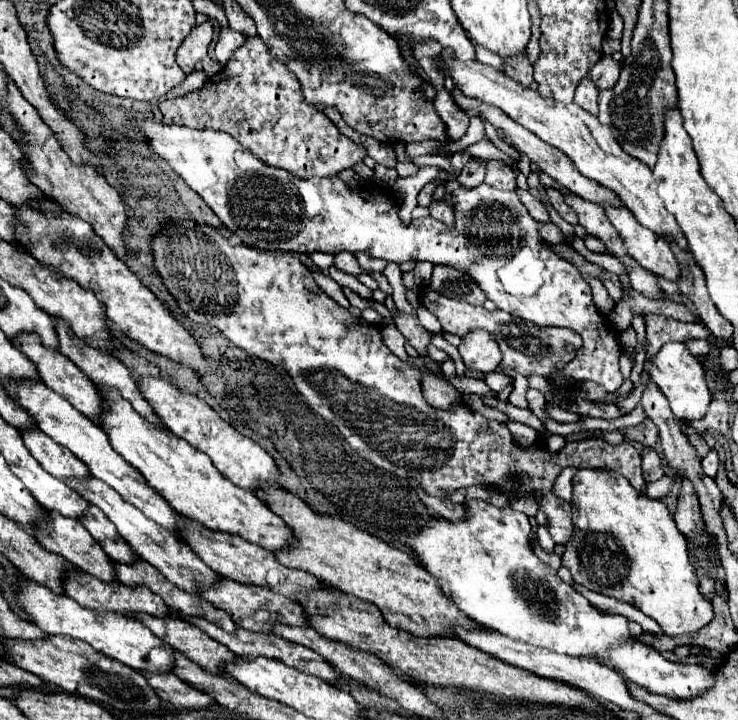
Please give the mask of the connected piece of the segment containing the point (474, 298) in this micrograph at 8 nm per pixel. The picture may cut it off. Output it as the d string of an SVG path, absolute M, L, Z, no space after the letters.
M437 264L433 268L431 282L433 290L439 294L445 294L447 298L457 298L463 302L469 302L473 306L483 306L487 296L481 292L477 282L469 278L469 274L461 274L461 270L451 270L451 266Z

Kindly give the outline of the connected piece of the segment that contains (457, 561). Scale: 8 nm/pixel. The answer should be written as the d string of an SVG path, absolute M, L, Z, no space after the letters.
M469 502L467 506L467 520L431 520L425 528L411 536L411 548L419 554L419 562L423 564L423 568L427 568L439 580L443 592L451 596L457 608L469 618L509 638L547 648L557 654L567 654L575 658L587 656L605 662L625 680L643 686L651 694L661 694L671 700L693 700L699 694L705 694L705 690L713 688L715 674L711 668L701 664L681 664L665 660L661 652L629 632L629 620L625 616L601 612L573 586L565 584L553 568L543 564L527 544L531 524L523 512L517 512L513 508L495 508L485 502Z

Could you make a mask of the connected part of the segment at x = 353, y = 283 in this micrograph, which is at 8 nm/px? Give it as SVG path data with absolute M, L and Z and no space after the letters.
M334 265L327 272L341 287L351 288L353 292L357 292L363 298L373 299L372 290L361 284L356 277L340 271Z

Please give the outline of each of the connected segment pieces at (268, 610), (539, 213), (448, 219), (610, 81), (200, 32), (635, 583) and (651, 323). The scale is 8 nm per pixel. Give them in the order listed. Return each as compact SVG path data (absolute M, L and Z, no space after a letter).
M221 578L213 586L201 590L201 598L205 598L207 602L211 602L213 606L225 610L239 628L245 628L245 630L251 630L251 632L271 634L275 622L291 624L291 626L309 626L309 616L305 614L305 610L303 610L301 604L297 604L297 602L293 602L293 600L281 596L281 594L275 594L275 592L271 592L267 588L243 586L239 582Z
M517 188L517 194L519 194L519 198L525 202L525 208L529 210L529 214L531 214L537 222L549 222L549 214L547 214L547 210L545 210L545 206L543 206L541 202L537 202L527 190Z
M441 200L441 202L431 202L429 210L431 210L431 216L433 216L435 220L445 222L447 226L453 226L453 216L455 216L455 214L453 214L453 208L447 206L443 200Z
M603 56L595 66L593 70L589 70L589 78L595 82L595 86L599 90L605 90L605 88L613 88L617 78L619 78L619 72L621 72L621 66L619 62L615 62L611 56Z
M203 22L199 26L193 26L193 30L187 34L187 38L177 48L177 64L183 68L185 74L193 72L197 66L205 70L209 78L221 70L217 60L209 56L209 44L213 40L213 24Z
M581 468L573 480L573 536L565 544L561 556L563 566L569 568L575 584L581 584L599 594L629 602L639 608L645 616L653 618L667 636L695 634L705 628L715 612L709 600L699 592L699 578L689 562L687 540L677 530L673 516L661 500L639 496L629 480L611 470Z
M647 314L645 324L647 324L647 340L649 340L647 352L657 352L669 340L685 342L689 338L706 339L713 336L705 330L703 324L679 322L667 316L659 316L659 314Z

